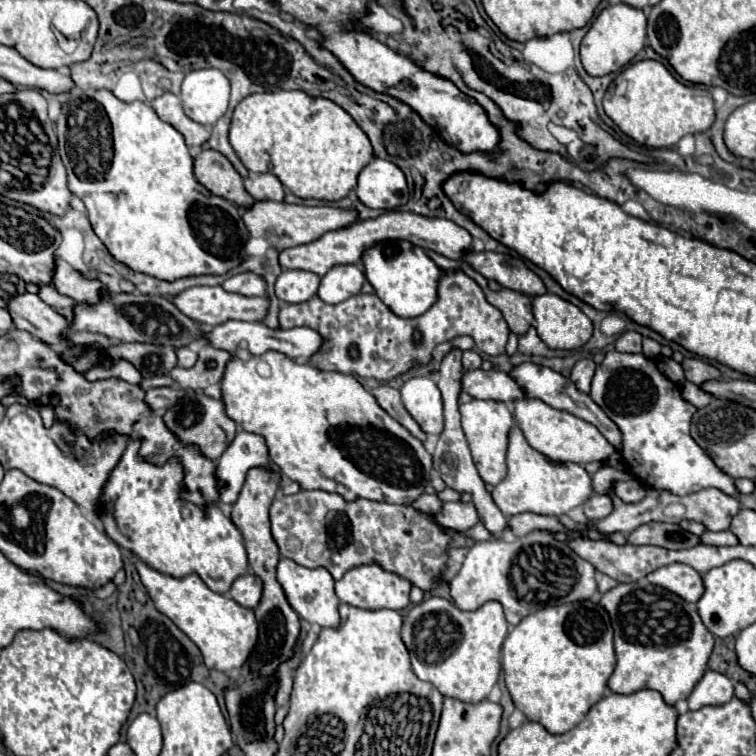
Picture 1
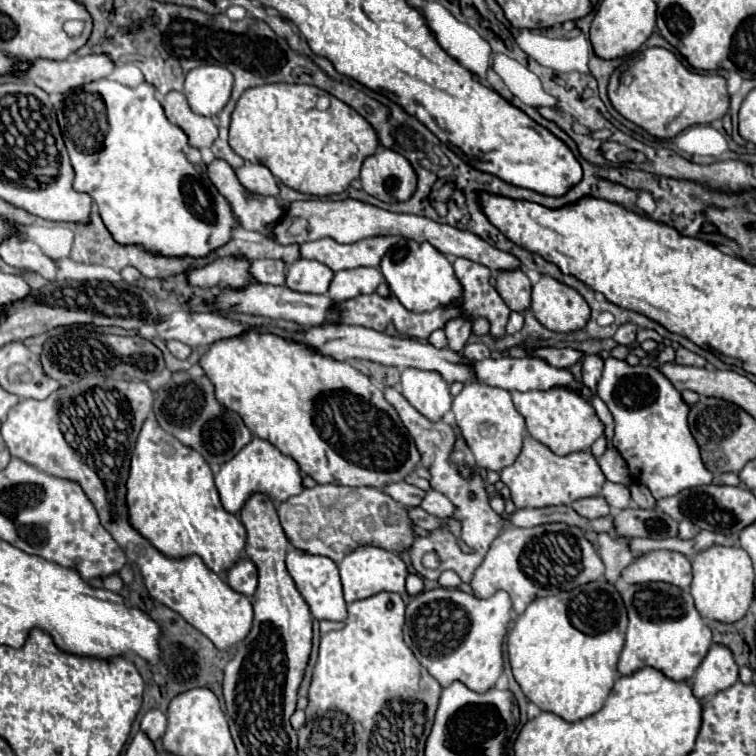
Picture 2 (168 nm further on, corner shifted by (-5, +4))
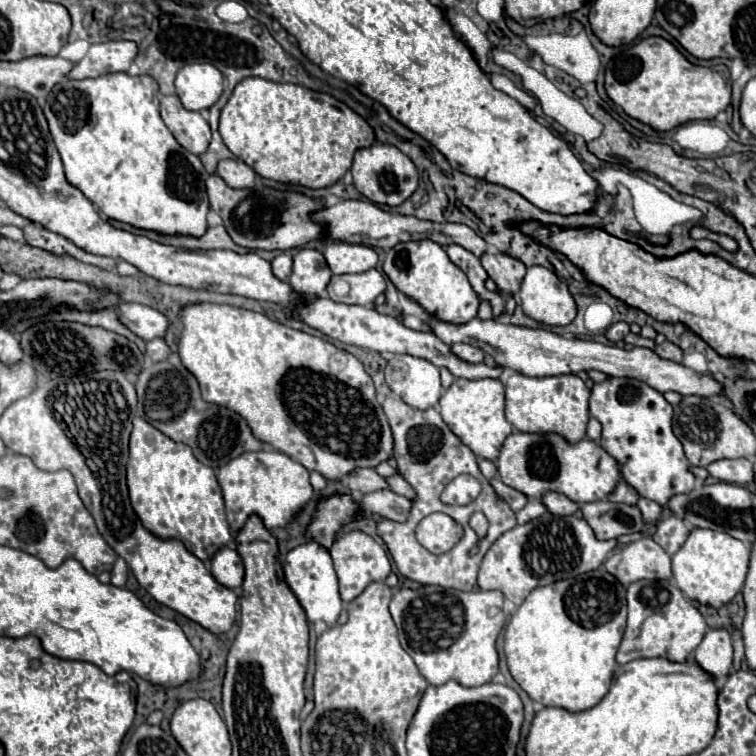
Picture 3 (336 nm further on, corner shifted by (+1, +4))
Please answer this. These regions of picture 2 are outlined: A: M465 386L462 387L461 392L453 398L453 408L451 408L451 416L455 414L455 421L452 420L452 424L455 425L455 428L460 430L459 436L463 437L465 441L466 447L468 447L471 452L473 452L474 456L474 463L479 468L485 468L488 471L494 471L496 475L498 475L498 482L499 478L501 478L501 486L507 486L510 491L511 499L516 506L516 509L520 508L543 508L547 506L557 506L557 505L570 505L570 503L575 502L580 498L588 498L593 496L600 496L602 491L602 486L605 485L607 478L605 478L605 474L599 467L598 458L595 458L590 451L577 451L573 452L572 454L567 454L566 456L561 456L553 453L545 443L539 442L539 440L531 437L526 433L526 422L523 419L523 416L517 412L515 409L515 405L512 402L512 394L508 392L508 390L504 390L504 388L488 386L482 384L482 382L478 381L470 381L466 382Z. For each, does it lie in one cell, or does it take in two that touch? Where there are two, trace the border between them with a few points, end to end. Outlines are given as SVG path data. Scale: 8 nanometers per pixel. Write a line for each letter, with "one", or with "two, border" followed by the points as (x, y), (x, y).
A: two, border (527, 434), (521, 440), (520, 451), (514, 460), (497, 474)

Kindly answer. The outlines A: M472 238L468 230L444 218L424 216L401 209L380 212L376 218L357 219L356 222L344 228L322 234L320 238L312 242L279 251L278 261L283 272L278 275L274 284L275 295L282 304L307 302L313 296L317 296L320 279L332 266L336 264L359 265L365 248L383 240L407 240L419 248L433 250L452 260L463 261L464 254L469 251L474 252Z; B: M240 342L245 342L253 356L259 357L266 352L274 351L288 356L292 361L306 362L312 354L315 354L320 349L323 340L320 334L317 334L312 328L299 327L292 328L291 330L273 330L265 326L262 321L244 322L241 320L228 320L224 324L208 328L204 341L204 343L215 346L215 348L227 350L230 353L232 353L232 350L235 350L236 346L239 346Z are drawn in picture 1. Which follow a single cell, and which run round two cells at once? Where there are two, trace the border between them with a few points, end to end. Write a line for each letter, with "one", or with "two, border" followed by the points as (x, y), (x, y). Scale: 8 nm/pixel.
A: two, border (283, 269), (305, 269), (320, 277)
B: one

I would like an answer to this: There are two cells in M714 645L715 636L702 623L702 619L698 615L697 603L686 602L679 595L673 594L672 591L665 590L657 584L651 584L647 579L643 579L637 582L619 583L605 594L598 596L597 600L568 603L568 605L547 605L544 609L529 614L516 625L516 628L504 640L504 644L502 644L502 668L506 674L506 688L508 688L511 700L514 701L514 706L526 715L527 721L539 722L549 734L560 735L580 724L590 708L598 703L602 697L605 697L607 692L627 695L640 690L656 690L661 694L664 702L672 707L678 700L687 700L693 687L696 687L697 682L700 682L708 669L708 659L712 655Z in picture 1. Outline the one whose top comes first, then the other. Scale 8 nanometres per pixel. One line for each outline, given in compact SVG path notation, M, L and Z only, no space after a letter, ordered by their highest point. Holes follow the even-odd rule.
M647 579L637 582L619 583L605 594L598 596L596 602L610 617L613 628L613 644L617 660L612 676L608 679L608 692L634 694L640 690L656 690L664 702L674 707L679 701L687 700L693 687L700 682L708 669L708 659L715 645L713 636L698 615L697 603L686 602L672 591L651 584Z
M596 600L547 605L521 620L502 644L502 668L514 706L526 715L527 721L539 722L549 734L564 734L582 722L590 708L607 694L607 682L616 662L612 623Z

